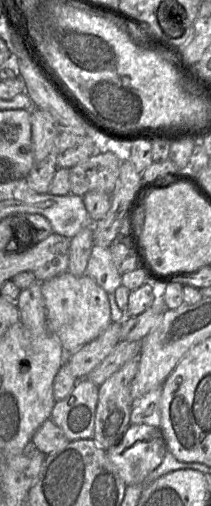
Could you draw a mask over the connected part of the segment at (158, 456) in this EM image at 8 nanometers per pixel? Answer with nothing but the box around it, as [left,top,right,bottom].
[106,424,167,486]

